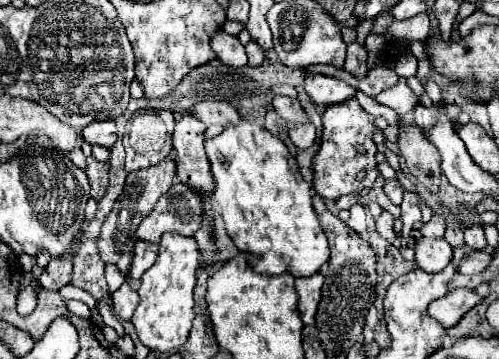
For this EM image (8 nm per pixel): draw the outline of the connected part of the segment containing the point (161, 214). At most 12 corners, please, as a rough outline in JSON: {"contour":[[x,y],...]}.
{"contour":[[182,183],[160,197],[136,237],[194,235],[202,201]]}

